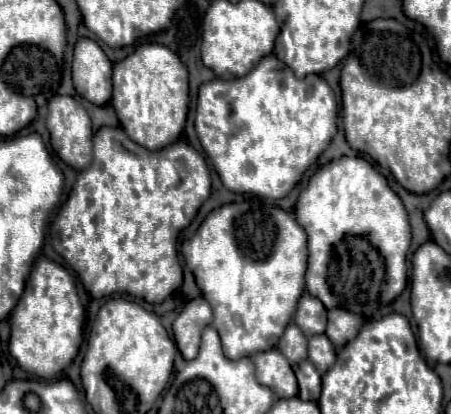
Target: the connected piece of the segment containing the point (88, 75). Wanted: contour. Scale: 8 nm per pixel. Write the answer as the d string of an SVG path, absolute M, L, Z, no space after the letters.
M80 38L74 46L72 80L76 92L92 104L104 106L110 102L112 62L104 50L90 38Z

